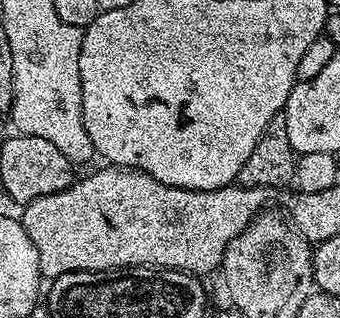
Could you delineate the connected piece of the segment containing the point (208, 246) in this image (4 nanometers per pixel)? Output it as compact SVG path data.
M112 164L102 165L102 170L97 170L94 174L89 174L86 178L78 177L63 192L55 192L47 196L39 196L35 201L28 203L25 210L19 214L19 220L31 236L31 244L35 244L35 252L39 252L39 264L42 275L46 279L52 280L63 276L67 272L79 272L80 270L119 270L131 266L148 266L158 270L182 270L188 274L206 276L212 270L216 271L221 265L223 256L235 236L239 236L247 228L247 224L256 214L266 209L266 191L260 188L247 188L240 184L224 186L218 190L188 190L178 186L168 186L159 180L155 180L150 174L144 174L142 170L130 170L127 166L115 166Z

